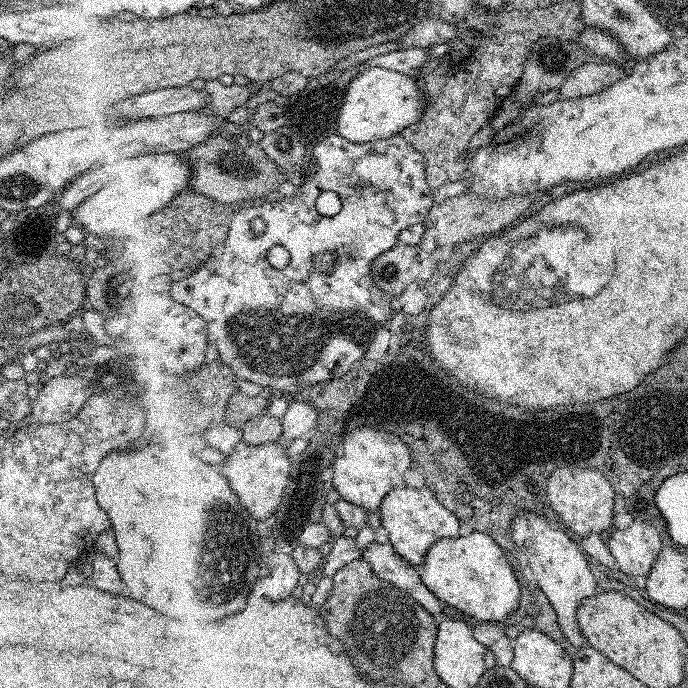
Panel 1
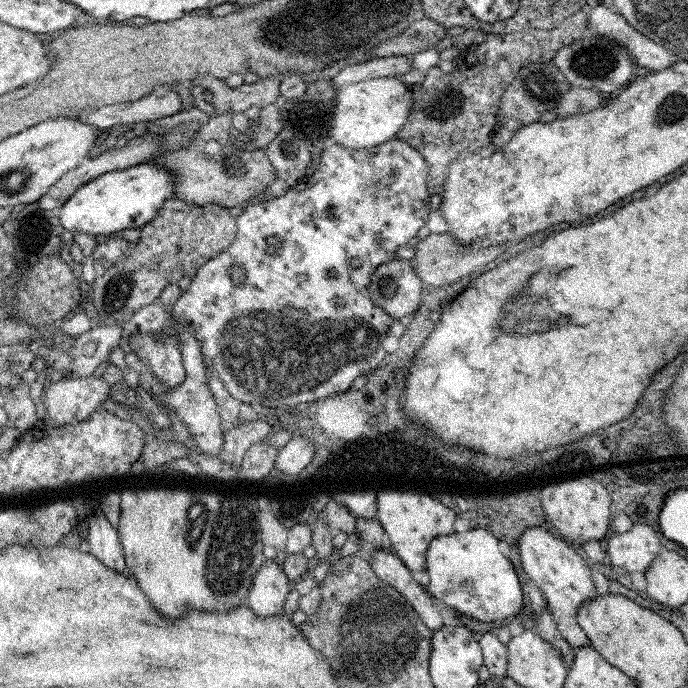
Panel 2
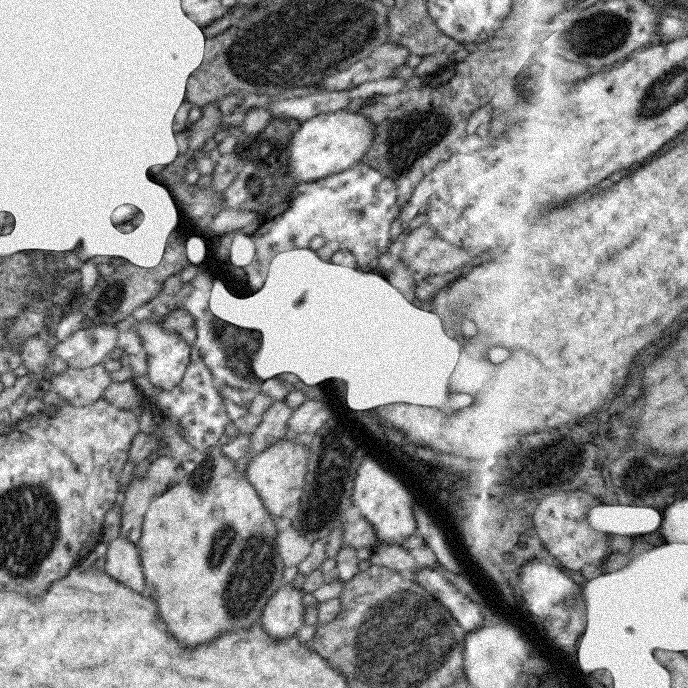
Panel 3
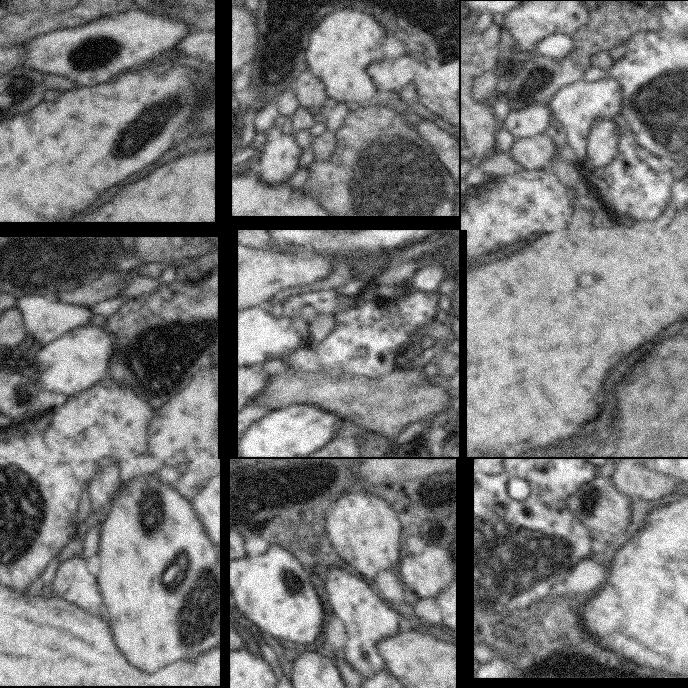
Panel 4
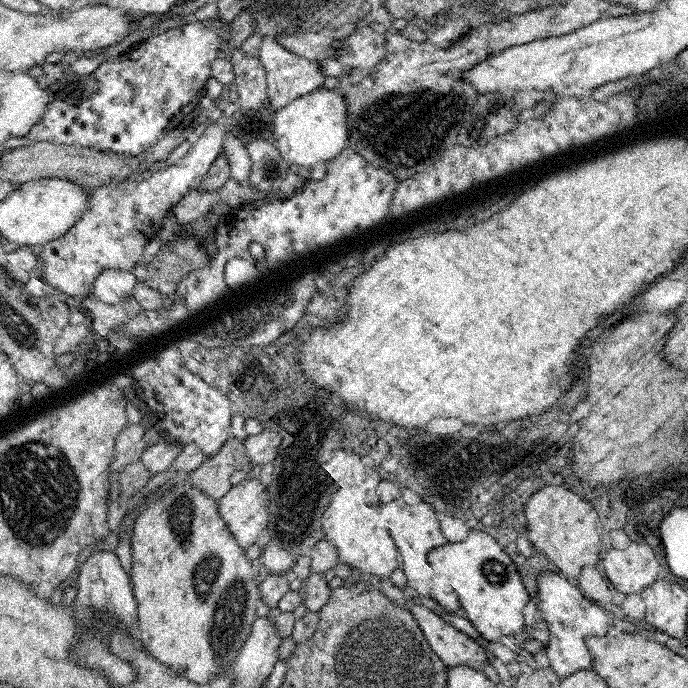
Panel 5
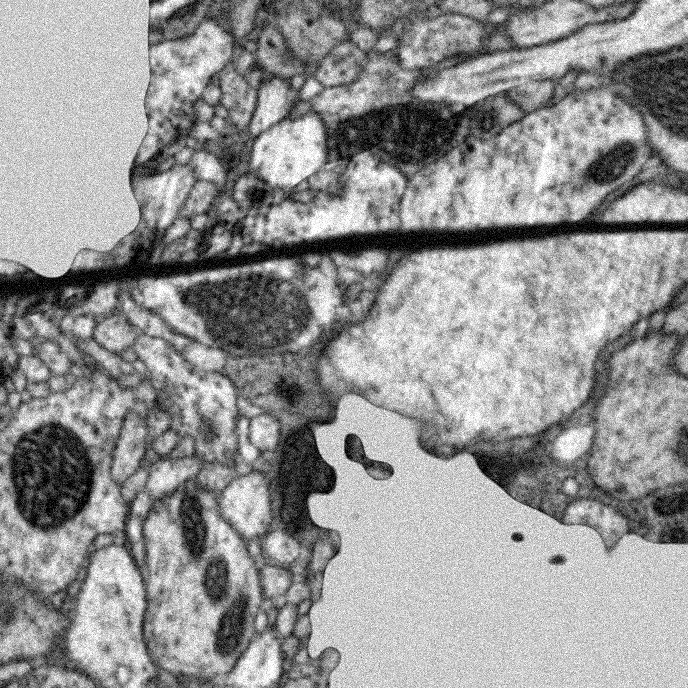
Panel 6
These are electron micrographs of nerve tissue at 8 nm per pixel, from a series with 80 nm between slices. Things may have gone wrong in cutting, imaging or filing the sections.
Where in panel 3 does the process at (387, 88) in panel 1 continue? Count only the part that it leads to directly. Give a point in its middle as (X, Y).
(335, 142)

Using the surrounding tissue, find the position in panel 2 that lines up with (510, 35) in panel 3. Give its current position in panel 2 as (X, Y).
(526, 9)

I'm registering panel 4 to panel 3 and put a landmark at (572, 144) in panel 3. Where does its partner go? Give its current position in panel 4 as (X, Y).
(76, 161)

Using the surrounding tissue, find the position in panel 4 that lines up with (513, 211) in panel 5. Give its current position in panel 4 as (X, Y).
(530, 256)

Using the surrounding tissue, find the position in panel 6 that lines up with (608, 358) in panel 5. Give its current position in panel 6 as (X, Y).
(644, 363)

